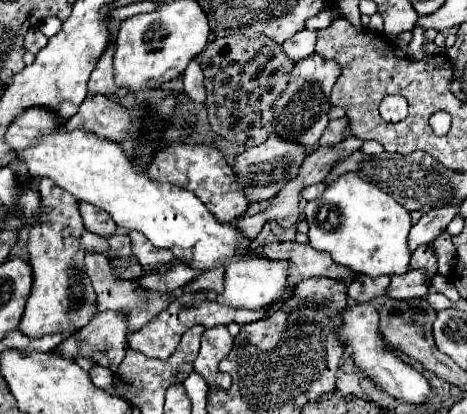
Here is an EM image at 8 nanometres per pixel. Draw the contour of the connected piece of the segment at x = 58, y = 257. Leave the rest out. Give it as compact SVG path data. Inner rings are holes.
M47 178L41 180L39 194L43 198L43 218L33 224L29 234L29 262L33 268L35 288L31 290L19 324L19 330L29 338L77 332L95 314L95 292L83 266L83 248L77 242L77 236L85 228L79 216L79 200L71 198L65 190L59 190Z

